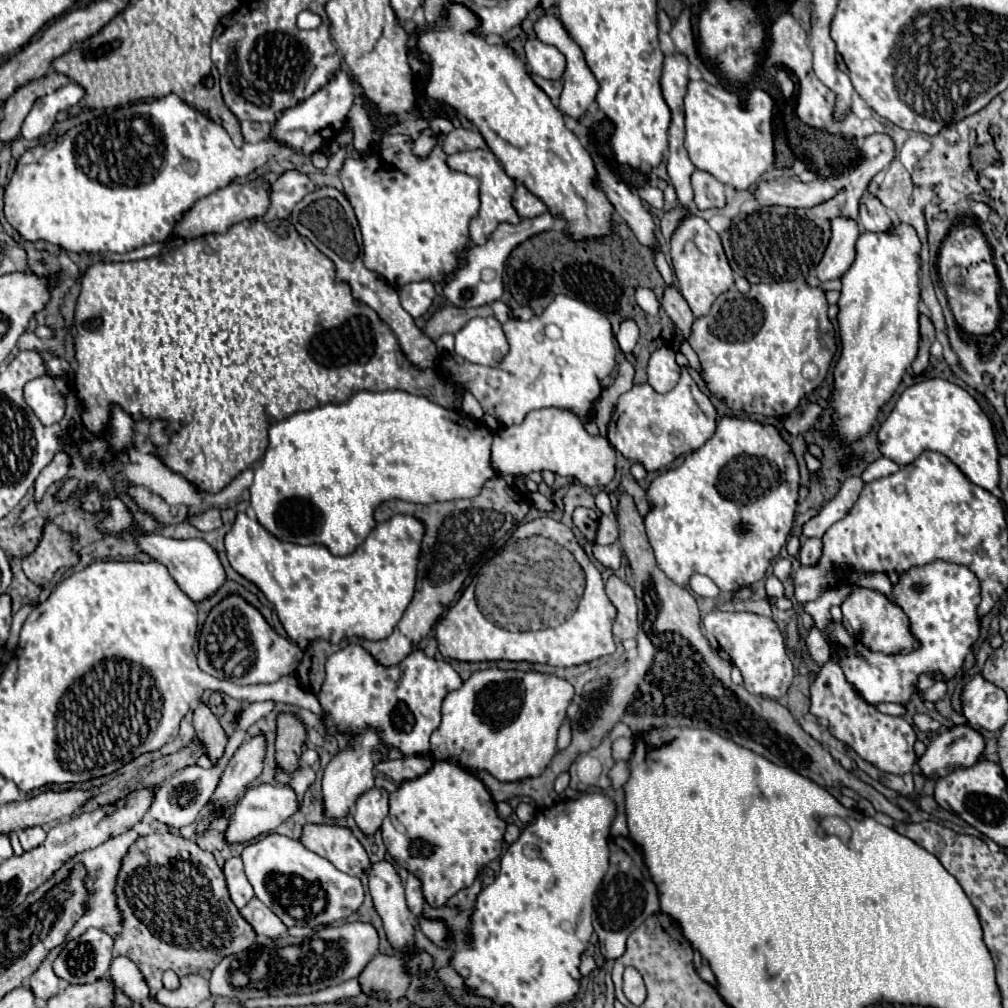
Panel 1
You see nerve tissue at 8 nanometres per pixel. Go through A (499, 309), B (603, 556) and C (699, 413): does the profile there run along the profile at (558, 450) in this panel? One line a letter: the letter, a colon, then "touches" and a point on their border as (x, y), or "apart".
A: apart
B: apart
C: touches (611, 444)

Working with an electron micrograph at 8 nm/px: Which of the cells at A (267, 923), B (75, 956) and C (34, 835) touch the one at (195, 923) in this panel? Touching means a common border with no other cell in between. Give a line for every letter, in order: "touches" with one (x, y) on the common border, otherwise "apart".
A: touches (248, 924)
B: touches (112, 947)
C: apart

